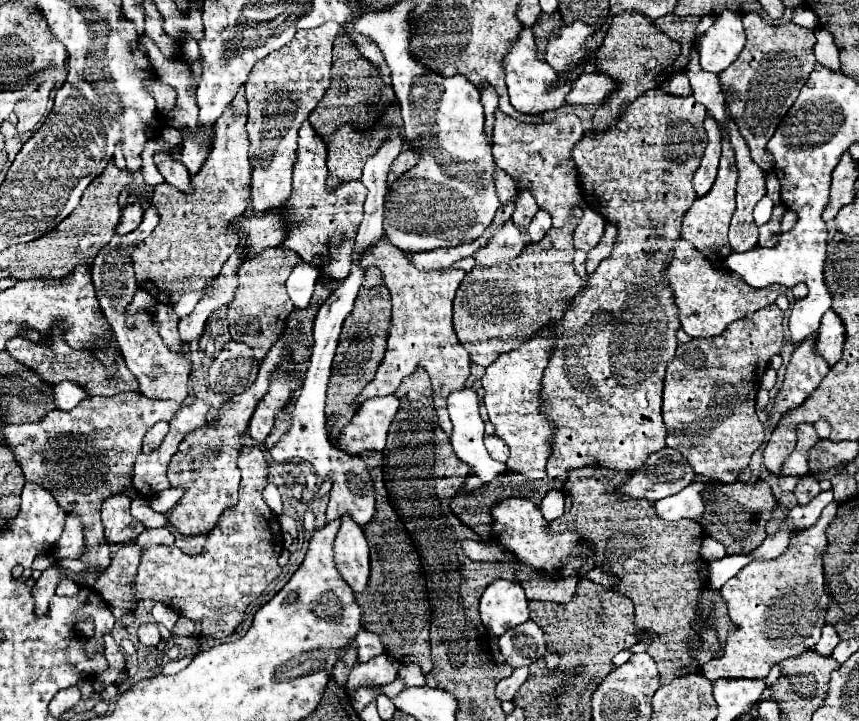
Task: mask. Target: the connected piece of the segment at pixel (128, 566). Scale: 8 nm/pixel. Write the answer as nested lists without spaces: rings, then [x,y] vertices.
[[[127,544],[117,550],[117,554],[111,558],[111,564],[97,576],[97,584],[93,588],[103,596],[103,600],[111,608],[121,610],[133,608],[133,594],[127,588],[129,586],[127,580],[135,576],[137,564],[139,564],[137,546]]]

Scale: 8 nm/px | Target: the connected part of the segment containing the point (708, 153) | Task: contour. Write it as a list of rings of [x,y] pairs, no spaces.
[[[707,116],[707,120],[705,120],[705,130],[707,130],[707,138],[709,138],[707,148],[705,148],[705,154],[697,168],[697,174],[693,174],[693,180],[691,180],[697,196],[703,196],[711,190],[715,176],[717,176],[719,156],[721,156],[721,130],[719,130],[717,122],[711,120],[711,116]]]

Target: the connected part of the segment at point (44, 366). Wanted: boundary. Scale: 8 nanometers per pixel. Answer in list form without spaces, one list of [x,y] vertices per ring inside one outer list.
[[[57,322],[57,324],[53,324],[49,334],[43,334],[41,344],[33,344],[33,340],[25,340],[25,336],[15,336],[15,338],[7,340],[5,350],[17,362],[27,366],[35,374],[39,374],[51,386],[63,382],[63,380],[69,380],[69,382],[75,382],[77,386],[81,386],[89,396],[113,396],[117,392],[137,392],[139,390],[135,376],[131,374],[131,370],[127,368],[127,364],[119,352],[115,354],[113,374],[109,376],[109,368],[97,358],[97,350],[95,348],[85,348],[85,350],[71,348],[65,340],[65,332],[67,332],[65,322]]]

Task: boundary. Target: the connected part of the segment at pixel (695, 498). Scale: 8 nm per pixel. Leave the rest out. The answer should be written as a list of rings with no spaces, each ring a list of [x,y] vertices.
[[[693,482],[689,484],[689,488],[683,488],[681,492],[665,498],[665,500],[657,500],[653,504],[655,512],[663,518],[663,520],[699,520],[703,516],[703,500],[701,500],[701,492],[705,490],[703,482]]]

